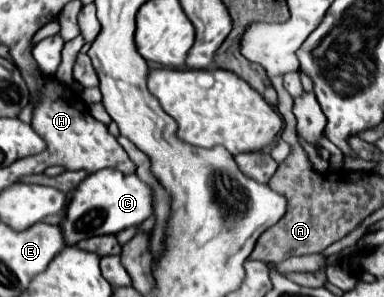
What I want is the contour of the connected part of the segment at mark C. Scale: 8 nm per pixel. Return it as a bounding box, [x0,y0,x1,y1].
[61,169,155,245]

